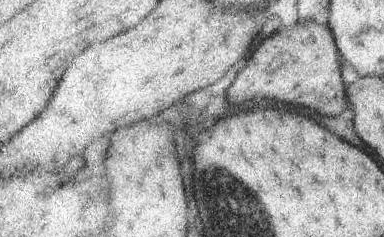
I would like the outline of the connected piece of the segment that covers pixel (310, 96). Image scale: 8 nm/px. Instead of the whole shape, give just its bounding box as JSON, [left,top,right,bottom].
[227,20,351,116]

